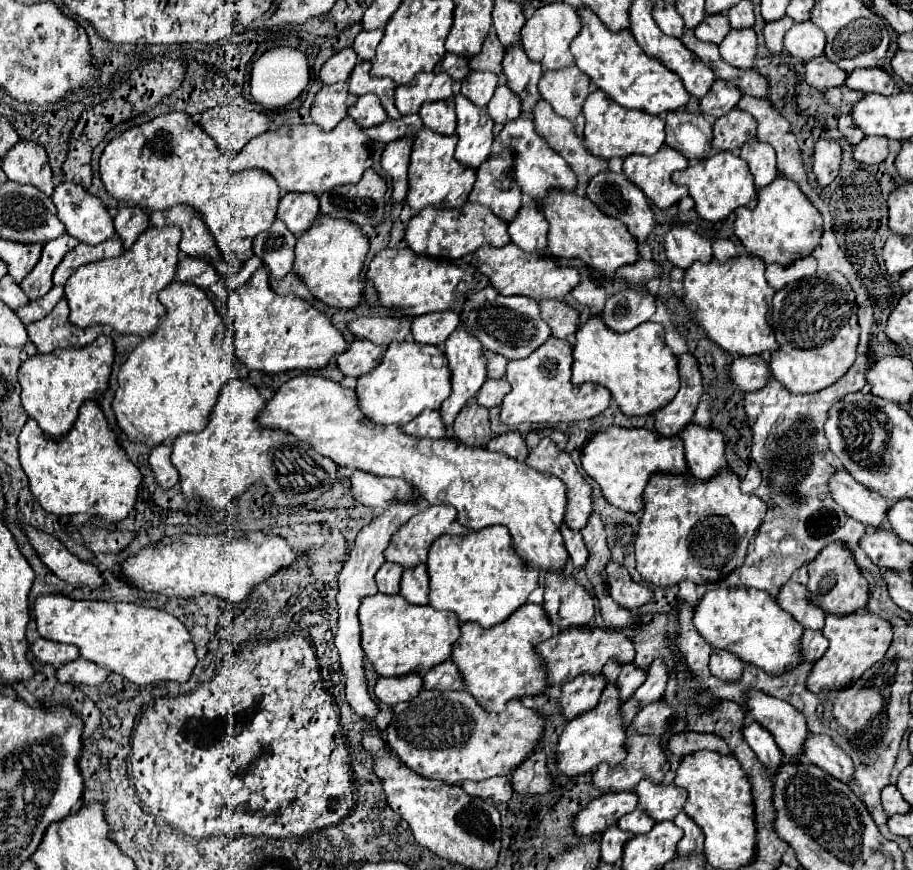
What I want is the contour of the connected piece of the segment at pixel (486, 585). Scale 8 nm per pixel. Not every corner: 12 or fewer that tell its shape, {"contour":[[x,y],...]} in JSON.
{"contour":[[506,526],[440,536],[400,594],[490,628],[538,586]]}

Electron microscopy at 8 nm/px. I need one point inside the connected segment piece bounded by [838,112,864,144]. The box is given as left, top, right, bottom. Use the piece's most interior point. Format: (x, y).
(847, 129)

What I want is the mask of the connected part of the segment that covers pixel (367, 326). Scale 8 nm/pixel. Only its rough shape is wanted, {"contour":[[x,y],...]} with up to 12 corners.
{"contour":[[362,316],[348,322],[356,338],[388,346],[404,340],[408,318]]}

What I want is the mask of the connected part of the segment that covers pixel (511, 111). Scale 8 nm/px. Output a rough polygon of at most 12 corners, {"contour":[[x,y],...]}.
{"contour":[[506,84],[488,102],[490,118],[506,124],[522,114],[520,98]]}

